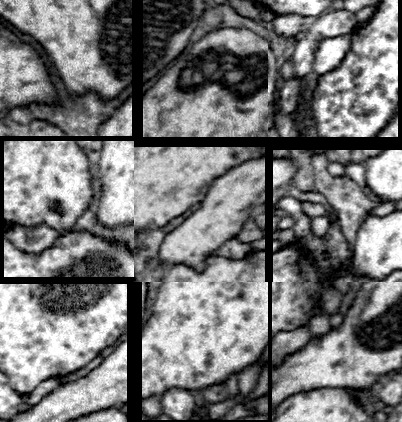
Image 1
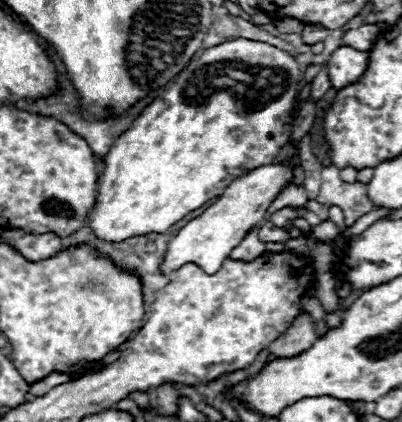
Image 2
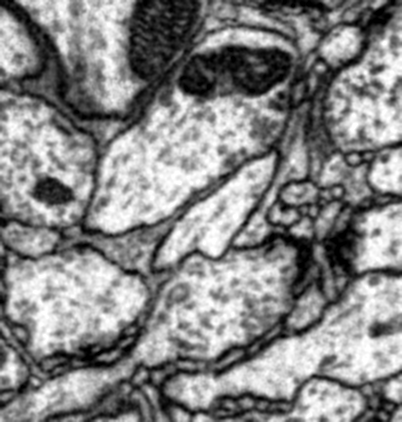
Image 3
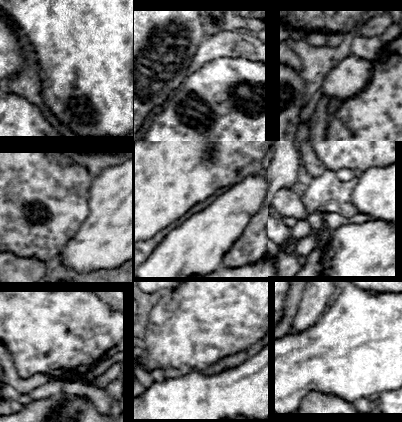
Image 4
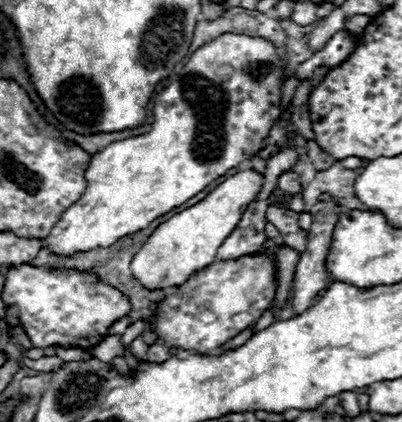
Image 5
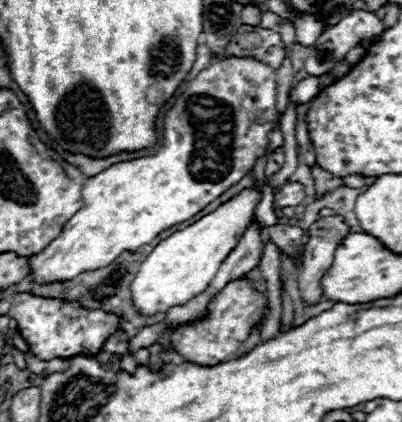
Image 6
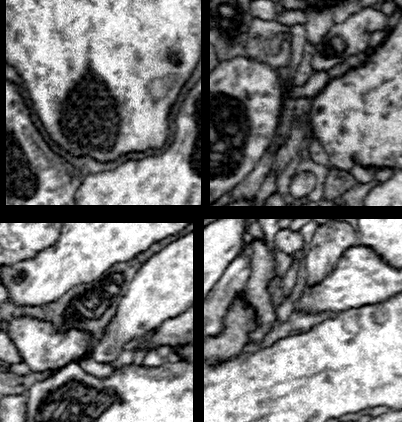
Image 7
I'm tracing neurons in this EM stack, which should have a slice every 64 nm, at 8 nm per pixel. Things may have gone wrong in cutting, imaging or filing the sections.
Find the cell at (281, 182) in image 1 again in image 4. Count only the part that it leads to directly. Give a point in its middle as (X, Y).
(197, 247)

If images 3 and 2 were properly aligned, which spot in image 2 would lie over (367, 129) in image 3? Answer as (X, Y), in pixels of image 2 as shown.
(364, 149)

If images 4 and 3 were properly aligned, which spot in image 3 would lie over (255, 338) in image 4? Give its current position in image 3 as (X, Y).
(263, 324)

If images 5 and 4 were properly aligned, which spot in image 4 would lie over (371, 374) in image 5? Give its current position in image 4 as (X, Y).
(378, 383)

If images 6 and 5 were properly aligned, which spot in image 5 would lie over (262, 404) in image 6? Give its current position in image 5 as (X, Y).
(262, 387)

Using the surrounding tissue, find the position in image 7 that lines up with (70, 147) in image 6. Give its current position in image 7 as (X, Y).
(75, 140)

